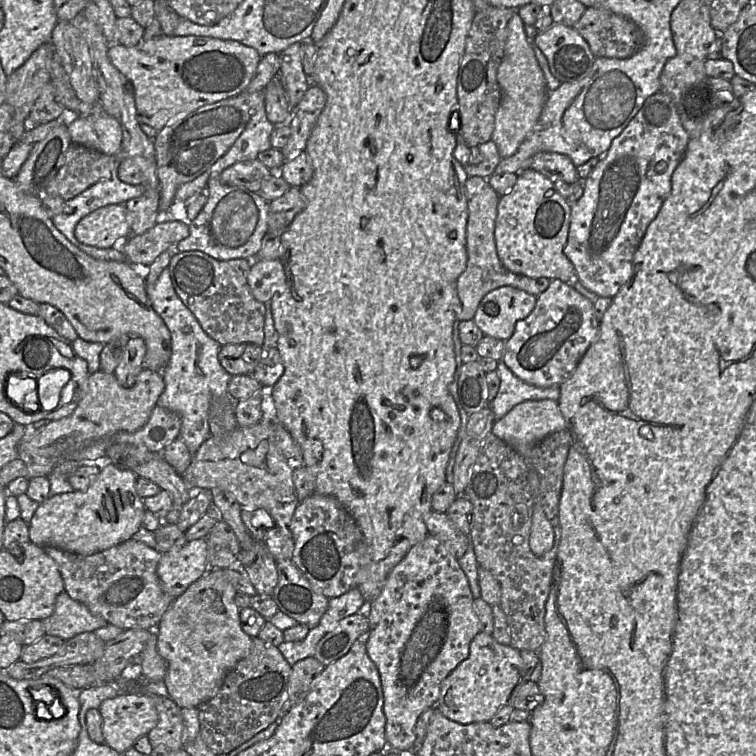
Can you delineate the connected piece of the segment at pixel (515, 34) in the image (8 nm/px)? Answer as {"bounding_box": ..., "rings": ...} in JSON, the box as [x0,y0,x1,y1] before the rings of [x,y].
{"bounding_box":[491,11,548,159],"rings":[[[514,11],[508,22],[505,53],[497,72],[501,101],[495,115],[491,140],[496,145],[501,159],[515,154],[520,144],[531,133],[541,115],[548,94],[543,71],[526,35],[524,25],[519,14]]]}

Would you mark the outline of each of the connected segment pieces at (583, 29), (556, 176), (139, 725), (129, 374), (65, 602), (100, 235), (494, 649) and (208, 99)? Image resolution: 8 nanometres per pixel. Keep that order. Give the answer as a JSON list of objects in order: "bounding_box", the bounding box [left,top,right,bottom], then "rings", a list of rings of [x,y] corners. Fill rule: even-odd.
[{"bounding_box":[574,8,646,58],"rings":[[[586,8],[574,29],[586,40],[594,57],[629,58],[646,41],[636,23],[606,9]]]},{"bounding_box":[528,153,580,185],"rings":[[[537,153],[530,159],[528,169],[541,173],[552,182],[561,180],[570,185],[580,180],[570,158],[560,153]]]},{"bounding_box":[98,694,158,753],"rings":[[[118,694],[104,700],[98,710],[103,718],[105,743],[119,753],[132,748],[138,738],[147,735],[158,723],[158,713],[149,695]]]},{"bounding_box":[114,337,146,387],"rings":[[[130,337],[114,375],[123,387],[132,387],[143,369],[146,344],[141,337]]]},{"bounding_box":[42,591,108,641],"rings":[[[65,591],[58,595],[53,613],[42,622],[45,634],[64,641],[108,625],[104,618],[92,614],[84,604],[72,599]]]},{"bounding_box":[74,204,131,249],"rings":[[[112,204],[91,212],[77,223],[74,235],[82,244],[99,249],[120,247],[131,236],[125,206]]]},{"bounding_box":[437,631,525,724],"rings":[[[480,631],[471,641],[468,657],[442,682],[437,708],[445,717],[461,724],[490,722],[524,680],[525,663],[519,651]]]},{"bounding_box":[108,36,261,132],"rings":[[[165,36],[142,41],[132,47],[111,44],[108,57],[112,65],[130,82],[137,119],[157,132],[207,104],[234,97],[246,90],[261,59],[258,51],[235,40],[203,36]]]}]

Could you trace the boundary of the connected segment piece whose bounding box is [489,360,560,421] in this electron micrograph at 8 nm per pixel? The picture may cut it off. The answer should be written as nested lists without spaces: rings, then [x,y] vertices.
[[[498,360],[496,372],[500,377],[500,387],[490,402],[495,421],[503,418],[514,406],[528,400],[552,399],[560,397],[559,386],[541,388],[522,381],[513,371]]]

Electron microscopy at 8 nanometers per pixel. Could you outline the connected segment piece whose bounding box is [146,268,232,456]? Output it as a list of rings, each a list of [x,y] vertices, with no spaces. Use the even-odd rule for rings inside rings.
[[[164,269],[146,291],[154,311],[162,318],[171,333],[171,357],[162,371],[165,388],[157,405],[177,414],[181,419],[179,438],[193,456],[199,447],[211,437],[208,414],[213,395],[228,395],[231,375],[220,364],[221,345],[201,327],[197,318],[182,302],[174,290],[170,272]]]

